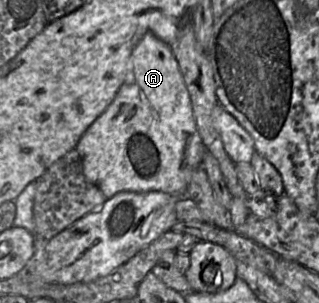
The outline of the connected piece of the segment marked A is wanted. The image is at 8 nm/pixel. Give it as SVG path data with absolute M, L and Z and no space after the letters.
M147 32L140 39L131 54L128 78L112 103L84 132L75 148L86 180L97 186L107 199L122 191L161 191L179 197L187 196L192 173L202 164L206 149L197 130L179 64L169 44L152 32Z

